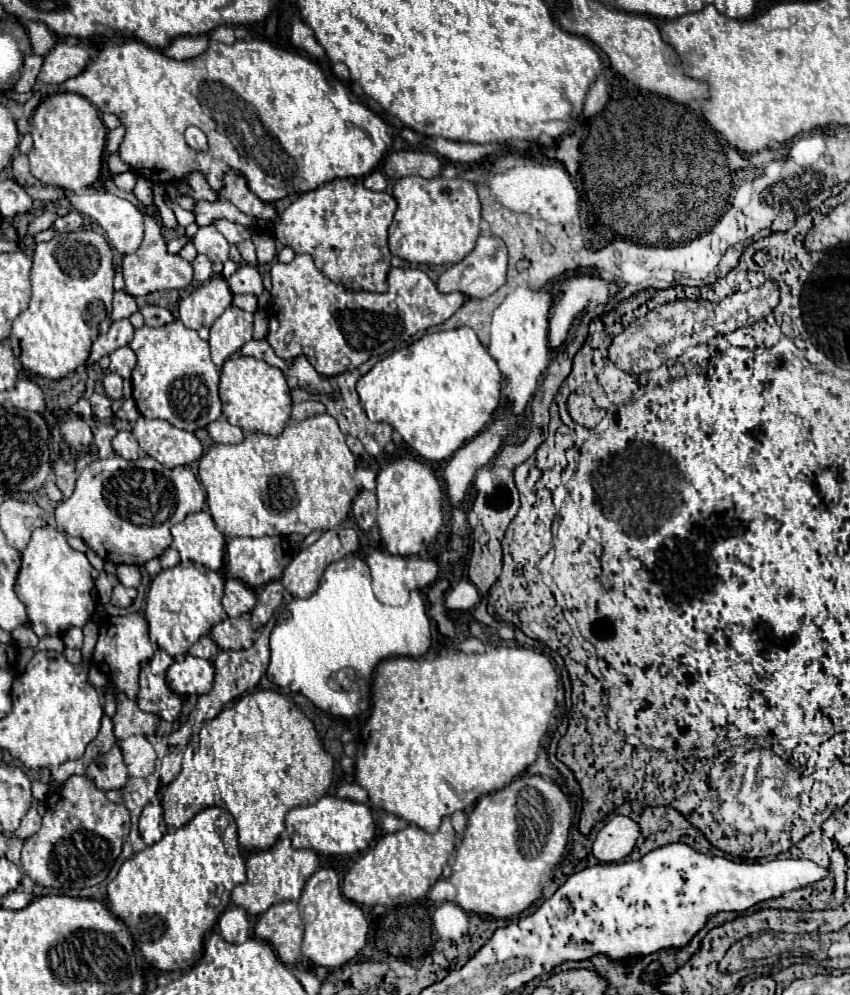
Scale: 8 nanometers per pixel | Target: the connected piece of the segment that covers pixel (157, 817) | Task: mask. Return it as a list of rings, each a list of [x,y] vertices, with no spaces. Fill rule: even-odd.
[[[149,803],[143,809],[141,817],[139,817],[139,833],[141,833],[143,841],[147,845],[157,843],[163,837],[165,829],[167,829],[167,825],[163,821],[163,809],[161,809],[161,805],[159,803]]]

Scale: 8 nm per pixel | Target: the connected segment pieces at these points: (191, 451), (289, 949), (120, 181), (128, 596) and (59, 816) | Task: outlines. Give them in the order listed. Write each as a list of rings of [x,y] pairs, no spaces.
[[[139,417],[133,435],[139,447],[163,467],[189,465],[203,455],[203,447],[193,433],[177,429],[167,421]]]
[[[297,903],[273,905],[255,925],[255,935],[267,941],[285,965],[295,965],[301,959],[303,921]]]
[[[131,171],[121,173],[121,175],[113,175],[113,181],[121,191],[127,191],[127,193],[133,191],[133,187],[135,187],[135,175]]]
[[[117,585],[113,589],[113,595],[111,595],[111,603],[115,607],[129,607],[133,603],[133,599],[137,597],[137,591],[135,589],[129,589],[129,587],[123,587],[123,585]]]
[[[71,775],[47,797],[45,807],[41,829],[23,841],[23,871],[37,885],[53,889],[85,889],[105,881],[131,829],[127,807],[111,803],[105,793],[83,775]]]

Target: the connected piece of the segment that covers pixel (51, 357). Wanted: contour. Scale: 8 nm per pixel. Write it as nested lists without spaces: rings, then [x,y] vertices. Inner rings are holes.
[[[89,229],[73,231],[73,233],[57,233],[51,241],[39,243],[35,247],[32,259],[31,285],[32,295],[27,311],[23,311],[11,329],[11,347],[21,361],[23,369],[37,373],[39,377],[59,381],[79,365],[85,365],[91,351],[91,341],[97,335],[95,329],[89,325],[89,315],[109,315],[111,313],[111,299],[113,299],[113,255],[107,241]]]

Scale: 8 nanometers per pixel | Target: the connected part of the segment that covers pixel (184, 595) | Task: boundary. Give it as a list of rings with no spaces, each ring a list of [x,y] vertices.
[[[179,563],[171,569],[163,569],[151,581],[146,596],[144,616],[149,623],[151,641],[165,649],[171,657],[185,655],[199,637],[209,635],[211,627],[227,617],[221,605],[223,583],[225,579],[219,573],[195,563]]]

